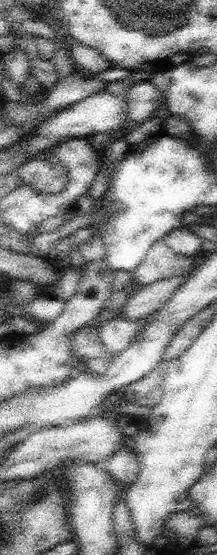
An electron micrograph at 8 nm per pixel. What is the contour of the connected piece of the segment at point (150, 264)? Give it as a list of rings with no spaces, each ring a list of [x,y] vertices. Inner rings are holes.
[[[163,238],[157,240],[147,252],[142,264],[134,271],[132,285],[138,284],[144,288],[152,282],[181,275],[196,270],[198,267],[195,256],[176,254]]]

